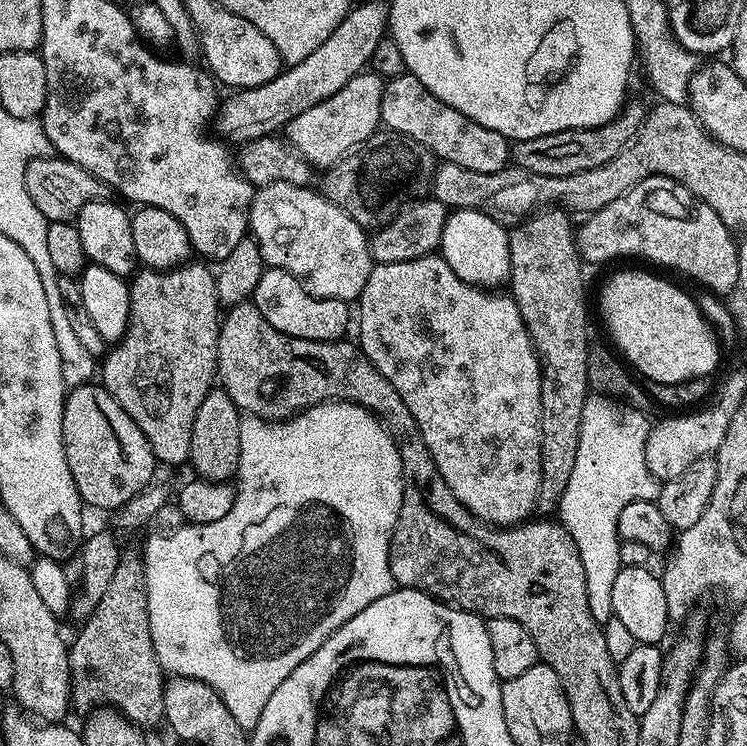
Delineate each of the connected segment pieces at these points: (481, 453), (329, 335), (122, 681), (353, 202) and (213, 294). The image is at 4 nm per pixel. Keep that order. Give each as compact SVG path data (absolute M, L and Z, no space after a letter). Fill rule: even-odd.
M439 254L414 258L410 262L390 262L376 264L370 278L366 278L366 286L362 286L362 294L358 301L360 307L360 340L358 347L365 358L398 390L402 402L406 402L406 410L414 414L414 422L420 431L420 439L428 448L428 453L438 466L438 474L450 486L454 498L466 506L466 510L493 526L511 526L527 521L533 515L538 498L538 482L542 474L540 461L540 359L536 357L536 348L532 345L530 334L522 322L522 314L511 295L500 290L477 288L468 284L444 261Z
M265 267L258 278L257 288L250 297L251 303L282 334L290 334L294 338L310 338L311 340L339 340L345 335L348 328L349 301L323 300L316 296L316 306L310 302L310 310L298 290L299 284L294 284L294 278L290 273L282 274L281 268Z
M121 551L118 570L114 570L114 579L99 600L98 610L79 628L76 641L71 641L68 649L75 711L87 713L97 706L111 706L141 729L149 730L161 723L166 673L154 654L150 638L144 557L139 551Z
M378 130L365 144L348 153L331 168L323 169L319 191L365 230L383 228L405 204L429 191L434 157L426 146L397 132Z
M189 262L167 270L144 268L131 277L128 329L121 340L104 352L98 368L104 389L134 418L161 465L189 463L190 430L194 430L198 406L202 406L202 398L206 398L218 380L216 363L222 305L216 289L216 272L207 263L196 263L200 264Z

